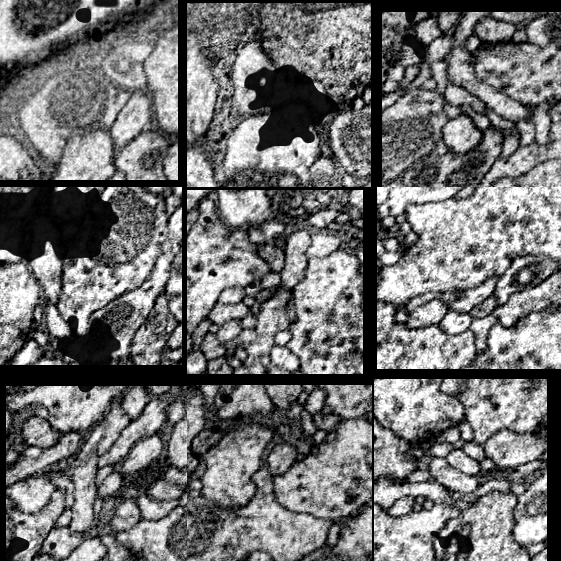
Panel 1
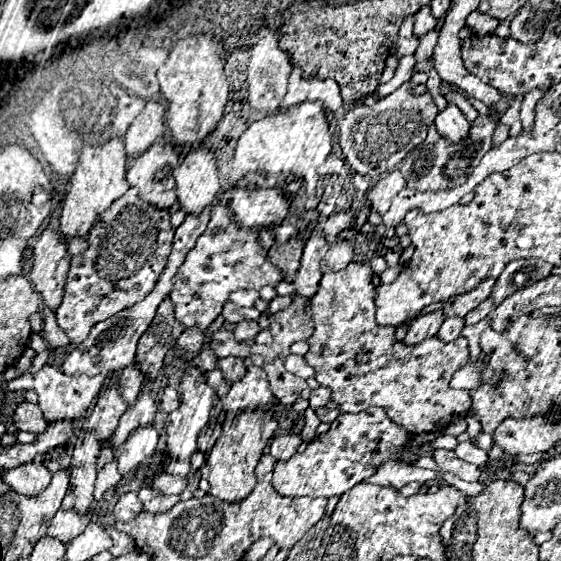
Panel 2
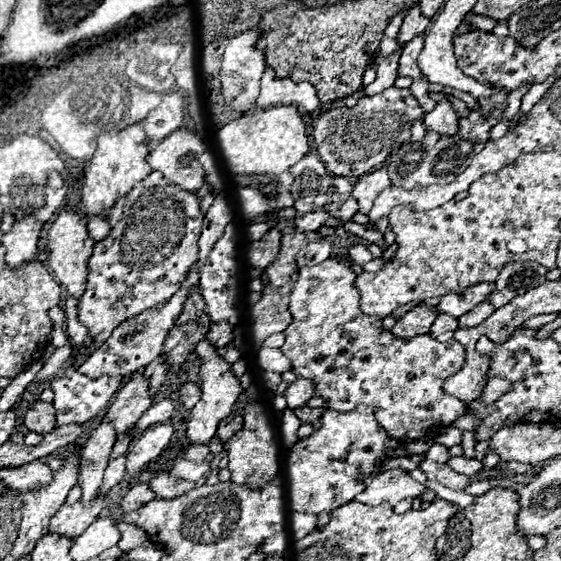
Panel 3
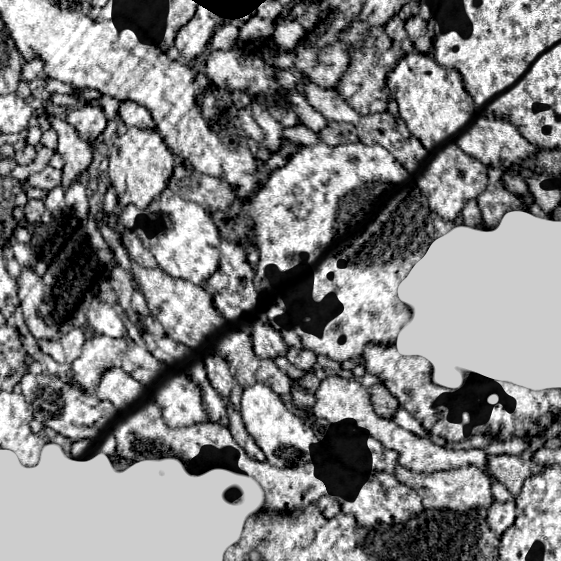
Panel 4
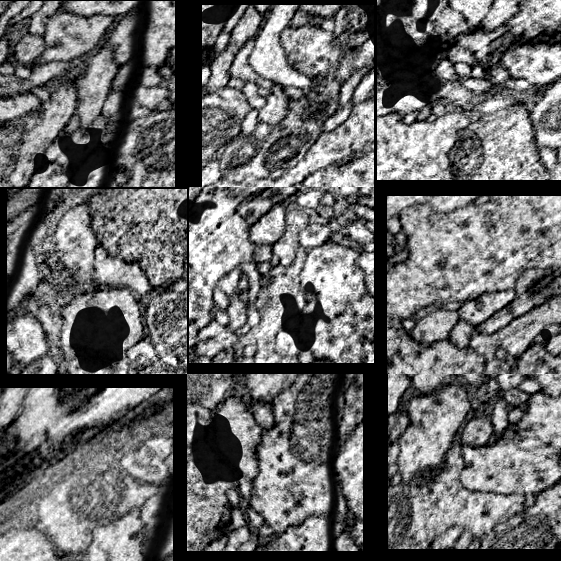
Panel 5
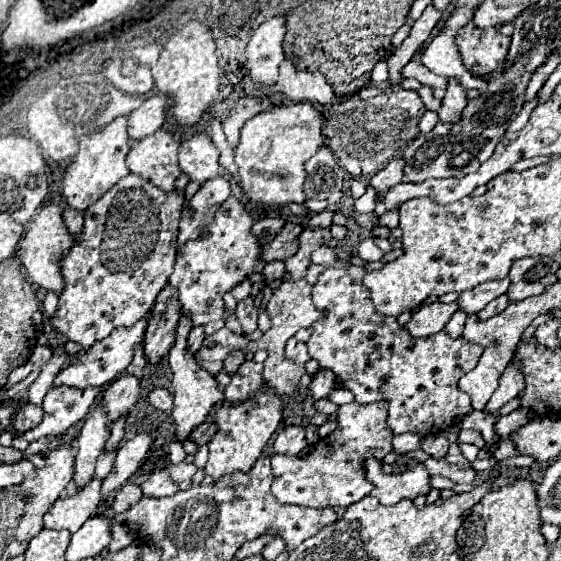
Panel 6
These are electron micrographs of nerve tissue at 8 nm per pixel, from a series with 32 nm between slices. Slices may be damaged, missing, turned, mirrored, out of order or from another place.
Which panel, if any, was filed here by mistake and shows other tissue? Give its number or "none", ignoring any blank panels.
4

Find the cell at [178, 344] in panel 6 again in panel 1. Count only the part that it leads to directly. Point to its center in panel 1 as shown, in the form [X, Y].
[185, 445]

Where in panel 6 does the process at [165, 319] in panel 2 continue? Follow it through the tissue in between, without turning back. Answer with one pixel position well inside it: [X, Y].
[160, 337]

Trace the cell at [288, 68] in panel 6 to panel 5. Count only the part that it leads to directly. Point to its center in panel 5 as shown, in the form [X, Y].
[110, 272]

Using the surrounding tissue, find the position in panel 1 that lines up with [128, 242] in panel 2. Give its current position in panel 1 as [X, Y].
[124, 225]

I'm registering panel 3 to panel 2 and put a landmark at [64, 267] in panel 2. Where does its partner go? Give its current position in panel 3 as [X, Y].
[86, 254]

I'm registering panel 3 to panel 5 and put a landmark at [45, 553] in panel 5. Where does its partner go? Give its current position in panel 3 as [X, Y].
[51, 158]

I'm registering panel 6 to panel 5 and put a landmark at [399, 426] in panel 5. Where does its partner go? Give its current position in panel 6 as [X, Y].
[208, 434]

